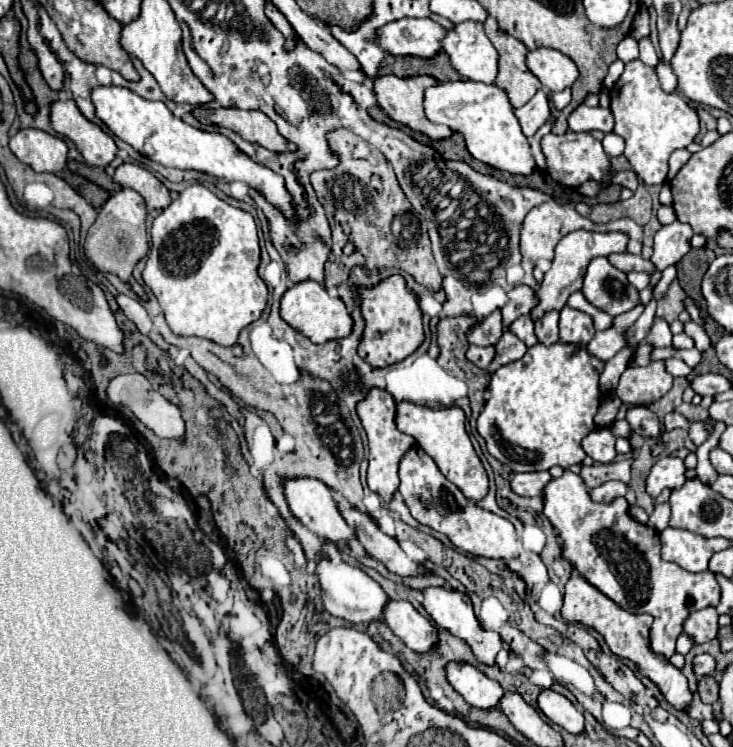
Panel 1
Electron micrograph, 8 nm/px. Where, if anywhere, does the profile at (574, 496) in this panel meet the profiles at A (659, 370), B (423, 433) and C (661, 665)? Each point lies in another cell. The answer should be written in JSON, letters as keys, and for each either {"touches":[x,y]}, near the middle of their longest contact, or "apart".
{"A":"apart","B":"apart","C":{"touches":[625,610]}}

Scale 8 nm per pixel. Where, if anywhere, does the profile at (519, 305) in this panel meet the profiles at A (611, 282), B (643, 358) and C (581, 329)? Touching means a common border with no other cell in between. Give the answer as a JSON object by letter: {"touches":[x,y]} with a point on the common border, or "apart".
{"A":"apart","B":"apart","C":"apart"}

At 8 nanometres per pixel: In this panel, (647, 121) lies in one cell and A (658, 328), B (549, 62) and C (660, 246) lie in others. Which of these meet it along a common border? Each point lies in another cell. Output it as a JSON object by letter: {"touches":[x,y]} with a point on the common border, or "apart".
{"A":"apart","B":"apart","C":"apart"}

